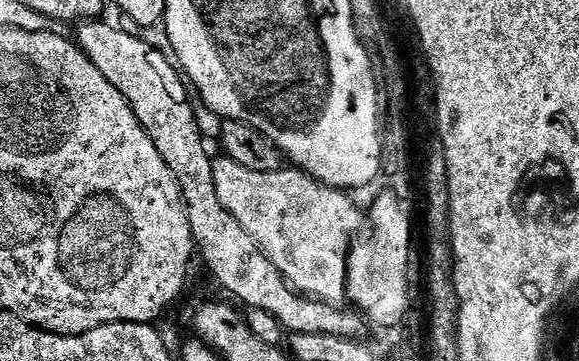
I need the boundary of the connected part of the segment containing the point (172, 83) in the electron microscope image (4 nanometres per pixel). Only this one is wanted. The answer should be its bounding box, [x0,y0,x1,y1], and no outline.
[76,18,364,337]

